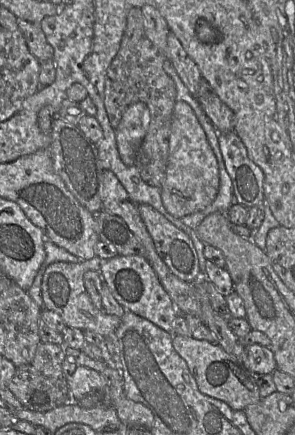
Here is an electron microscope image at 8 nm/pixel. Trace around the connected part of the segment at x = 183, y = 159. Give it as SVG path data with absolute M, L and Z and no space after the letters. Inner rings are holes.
M176 101L170 128L165 178L160 188L166 211L181 219L205 209L215 199L219 184L218 162L203 127L189 104Z

